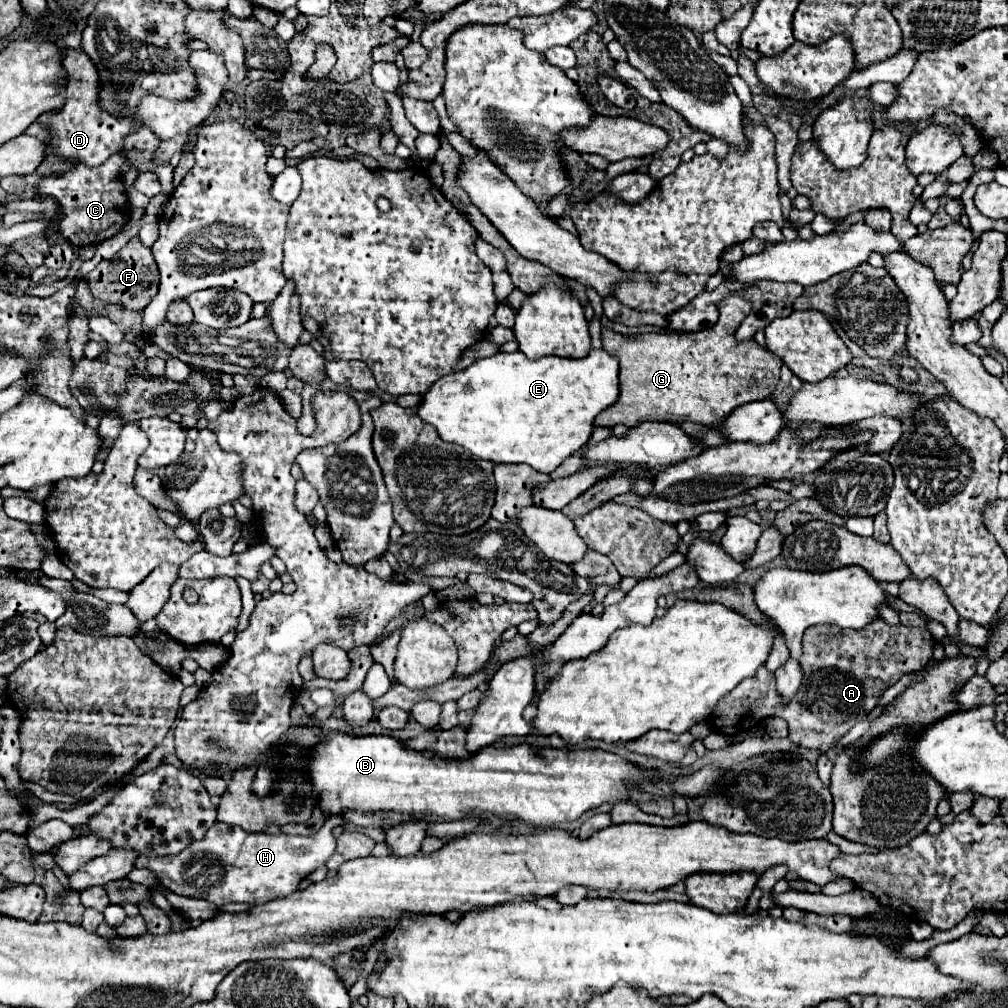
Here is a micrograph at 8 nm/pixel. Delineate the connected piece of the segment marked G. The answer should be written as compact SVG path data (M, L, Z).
M730 296L720 306L722 314L718 322L694 334L652 332L624 336L612 328L602 328L604 350L620 362L620 396L616 404L594 418L594 426L614 428L616 424L624 424L626 428L634 428L634 424L644 420L690 420L718 426L738 406L770 398L780 380L782 360L754 340L736 342L734 338L738 324L750 314L752 304Z

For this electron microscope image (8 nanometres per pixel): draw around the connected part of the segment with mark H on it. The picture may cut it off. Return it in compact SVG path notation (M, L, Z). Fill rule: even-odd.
M334 816L324 822L316 836L272 836L266 832L250 834L240 826L228 826L218 822L208 828L202 840L196 840L180 854L158 858L140 856L134 868L150 870L162 886L182 896L204 898L218 906L226 902L244 902L250 906L258 906L276 898L290 896L308 874L324 866L336 848L332 828L342 824L344 822L340 820L340 816Z

